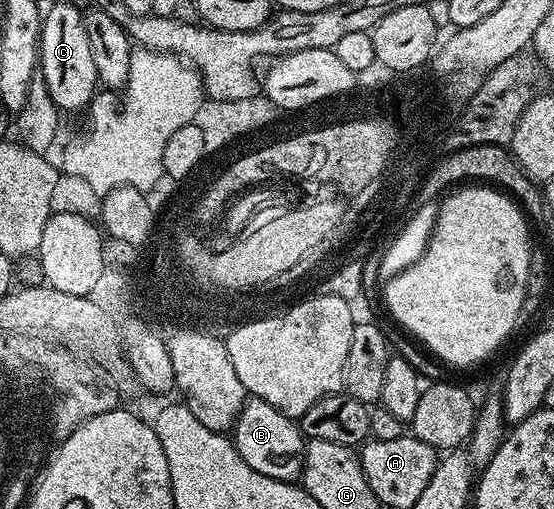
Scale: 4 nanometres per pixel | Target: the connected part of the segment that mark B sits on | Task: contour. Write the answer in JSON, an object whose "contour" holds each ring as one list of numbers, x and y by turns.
{"contour":[[248,397,243,403,241,412,235,417,233,441,241,460,245,460,253,472,261,472,261,476,282,482,295,482,302,475,305,445,303,433,296,419,285,416,273,408,273,404,265,404,265,400]]}

